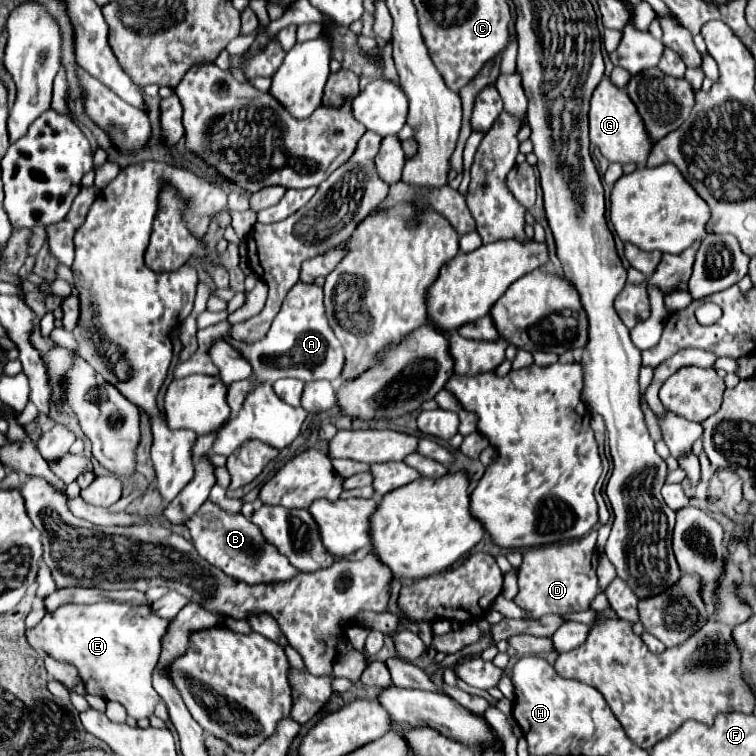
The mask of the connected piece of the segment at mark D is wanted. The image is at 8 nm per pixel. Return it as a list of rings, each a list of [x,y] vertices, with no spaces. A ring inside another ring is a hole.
[[[589,532],[581,540],[562,540],[552,544],[527,549],[519,568],[519,594],[513,602],[527,612],[527,620],[537,620],[547,614],[581,612],[603,590],[597,584],[597,532]]]

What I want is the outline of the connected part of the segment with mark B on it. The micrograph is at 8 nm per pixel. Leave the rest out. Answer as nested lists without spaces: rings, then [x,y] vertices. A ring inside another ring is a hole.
[[[205,502],[187,522],[191,532],[193,546],[197,552],[213,566],[221,568],[227,576],[233,576],[239,582],[269,582],[269,580],[287,580],[297,574],[297,568],[285,560],[271,544],[265,544],[259,528],[253,526],[243,514],[229,514],[219,506]]]

